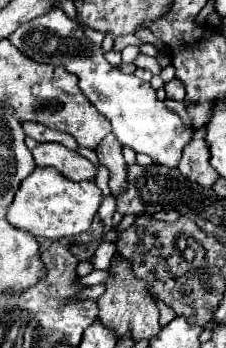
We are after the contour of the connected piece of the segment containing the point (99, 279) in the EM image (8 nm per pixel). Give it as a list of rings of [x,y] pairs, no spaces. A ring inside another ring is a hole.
[[[93,270],[89,276],[81,278],[81,282],[87,284],[87,286],[95,286],[95,284],[103,284],[103,282],[107,282],[109,276],[111,276],[111,274],[105,272],[105,270]]]

